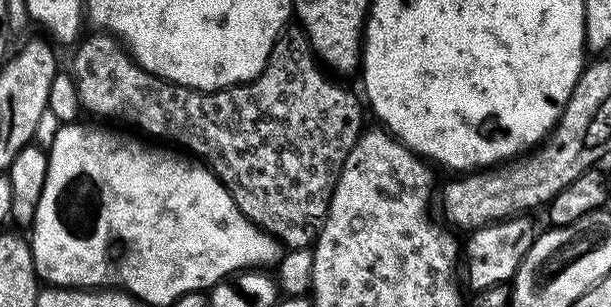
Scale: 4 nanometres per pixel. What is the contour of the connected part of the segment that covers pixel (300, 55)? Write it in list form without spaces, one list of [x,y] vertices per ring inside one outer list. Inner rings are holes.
[[[287,26],[278,36],[264,69],[255,79],[240,83],[237,87],[224,87],[221,91],[193,91],[190,87],[181,87],[179,83],[156,77],[139,67],[130,52],[114,36],[93,34],[77,44],[78,52],[74,55],[72,68],[83,112],[91,111],[102,119],[131,123],[143,131],[143,136],[167,144],[179,143],[183,152],[201,160],[225,185],[240,213],[277,239],[283,248],[309,248],[313,244],[322,232],[340,169],[344,169],[344,161],[348,161],[352,145],[356,145],[358,136],[364,130],[364,103],[344,84],[337,83],[342,81],[328,73],[314,54],[310,39],[301,26]]]

